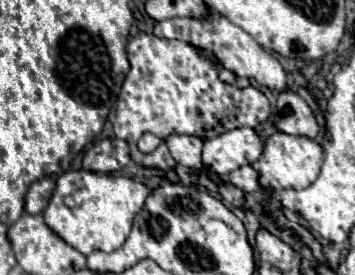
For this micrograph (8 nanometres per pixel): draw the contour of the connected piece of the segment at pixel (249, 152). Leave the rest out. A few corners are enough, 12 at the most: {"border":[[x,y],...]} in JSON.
{"border":[[254,129],[204,141],[202,161],[228,175],[254,163],[264,145]]}

